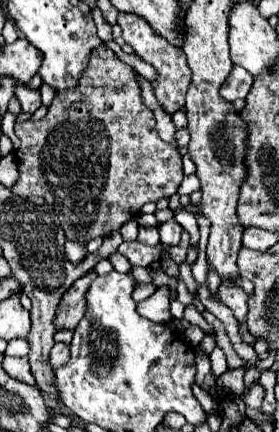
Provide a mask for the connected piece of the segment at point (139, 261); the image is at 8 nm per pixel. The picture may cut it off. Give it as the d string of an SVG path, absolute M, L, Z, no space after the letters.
M128 241L128 243L122 243L118 247L118 253L122 253L130 261L130 265L148 267L152 261L160 259L162 245L156 245L156 247L150 249L148 245L142 245L140 241Z

